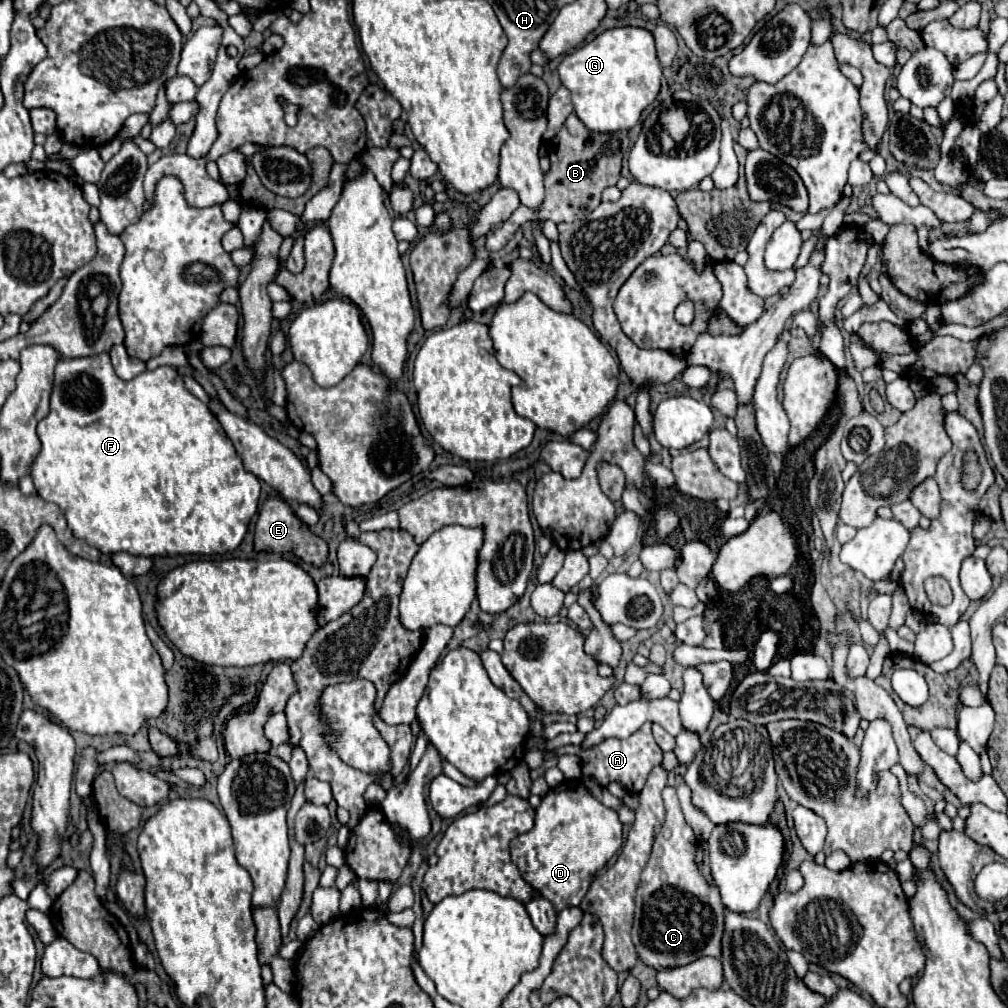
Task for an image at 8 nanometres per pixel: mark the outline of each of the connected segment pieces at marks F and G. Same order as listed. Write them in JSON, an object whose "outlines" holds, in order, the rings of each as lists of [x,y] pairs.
{"outlines":[[[[108,352],[86,358],[62,358],[56,364],[54,388],[50,396],[50,414],[38,422],[38,436],[42,442],[40,454],[30,466],[34,486],[46,502],[54,502],[68,520],[68,528],[76,538],[86,540],[90,546],[98,548],[102,554],[112,552],[130,552],[136,556],[180,556],[180,554],[226,554],[238,548],[242,542],[250,518],[258,510],[260,500],[260,480],[248,472],[242,464],[242,458],[234,450],[234,444],[226,436],[224,428],[210,412],[210,408],[200,402],[194,394],[184,388],[180,374],[172,366],[158,366],[152,372],[142,372],[132,380],[122,380],[116,376]]],[[[612,28],[596,36],[596,40],[576,48],[570,56],[564,56],[560,68],[560,80],[572,94],[572,104],[576,116],[584,122],[584,126],[590,132],[618,132],[618,130],[630,130],[638,120],[646,106],[650,106],[658,92],[660,92],[660,80],[662,80],[662,66],[656,58],[654,38],[644,28]]]]}

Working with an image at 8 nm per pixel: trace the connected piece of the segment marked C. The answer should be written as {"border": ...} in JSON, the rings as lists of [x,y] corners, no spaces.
{"border":[[[670,786],[664,788],[664,808],[666,808],[666,820],[658,840],[654,840],[650,862],[642,872],[642,882],[636,894],[636,916],[634,916],[634,928],[632,928],[632,942],[636,946],[638,958],[654,970],[686,966],[702,956],[712,956],[720,960],[722,932],[724,932],[724,904],[720,902],[718,888],[714,884],[708,884],[706,878],[700,874],[700,868],[694,860],[698,840],[692,828],[684,820],[676,790]]]}

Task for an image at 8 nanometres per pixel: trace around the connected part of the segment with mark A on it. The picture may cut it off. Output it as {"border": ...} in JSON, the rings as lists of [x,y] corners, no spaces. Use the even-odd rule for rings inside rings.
{"border":[[[646,722],[630,738],[626,738],[626,740],[608,738],[608,740],[600,742],[594,748],[582,750],[580,758],[582,758],[582,774],[590,776],[590,778],[596,778],[600,786],[606,786],[608,782],[620,782],[630,794],[638,794],[646,784],[650,768],[654,768],[662,762],[662,750],[654,742],[652,724]]]}

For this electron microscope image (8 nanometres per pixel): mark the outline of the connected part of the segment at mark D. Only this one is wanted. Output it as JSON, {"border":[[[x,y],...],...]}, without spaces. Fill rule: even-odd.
{"border":[[[564,780],[542,798],[542,804],[536,810],[534,828],[512,840],[510,856],[514,864],[520,868],[522,878],[544,898],[548,898],[554,904],[556,912],[560,912],[564,908],[580,904],[598,870],[606,866],[606,862],[618,852],[620,846],[622,846],[622,822],[618,820],[618,812],[604,806],[594,796],[590,796],[582,780]]]}

